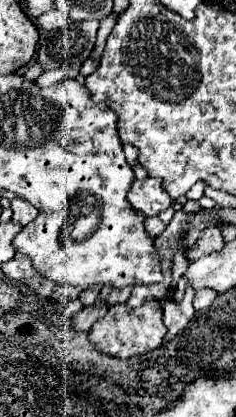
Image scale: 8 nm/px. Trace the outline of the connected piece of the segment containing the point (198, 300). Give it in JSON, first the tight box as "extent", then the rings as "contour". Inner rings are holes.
{"extent":[193,292,217,310],"contour":[[[197,292],[195,294],[195,300],[193,300],[193,306],[195,310],[205,310],[211,306],[211,302],[217,298],[215,292]]]}

